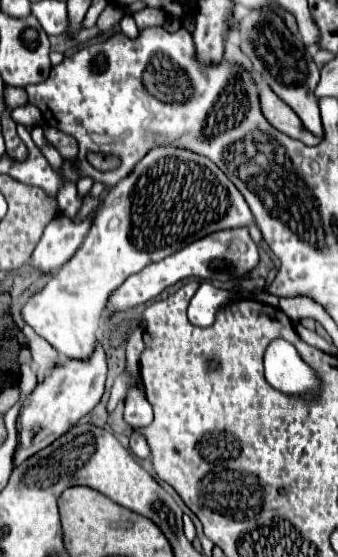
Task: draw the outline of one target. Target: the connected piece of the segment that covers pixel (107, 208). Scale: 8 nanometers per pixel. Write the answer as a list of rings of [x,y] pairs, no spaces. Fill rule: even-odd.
[[[155,146],[143,156],[143,160],[139,160],[139,164],[129,176],[125,176],[119,184],[105,192],[97,208],[93,226],[89,228],[75,256],[53,274],[53,278],[43,286],[43,290],[33,294],[25,302],[25,306],[21,308],[21,318],[65,358],[85,360],[95,348],[95,334],[99,330],[99,318],[107,304],[107,298],[119,284],[125,282],[125,278],[139,272],[151,262],[167,258],[169,254],[181,250],[193,240],[203,238],[205,234],[223,228],[249,226],[251,222],[253,214],[245,198],[211,160],[175,146]]]

